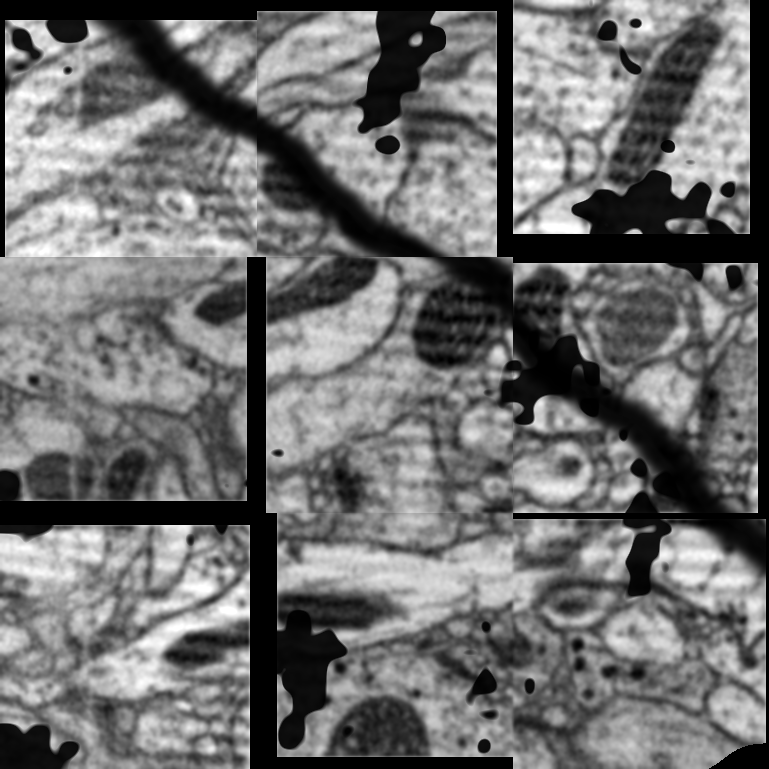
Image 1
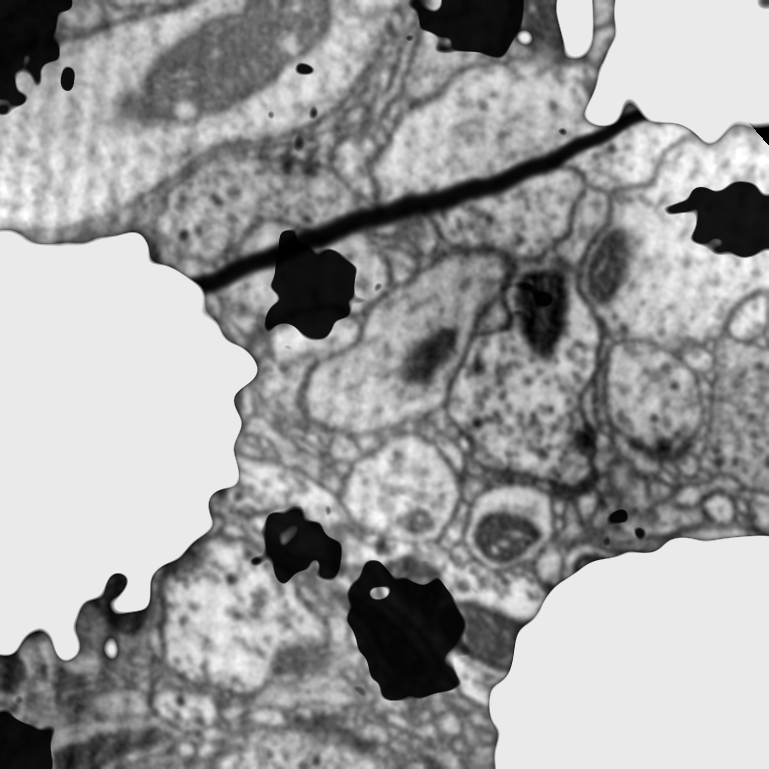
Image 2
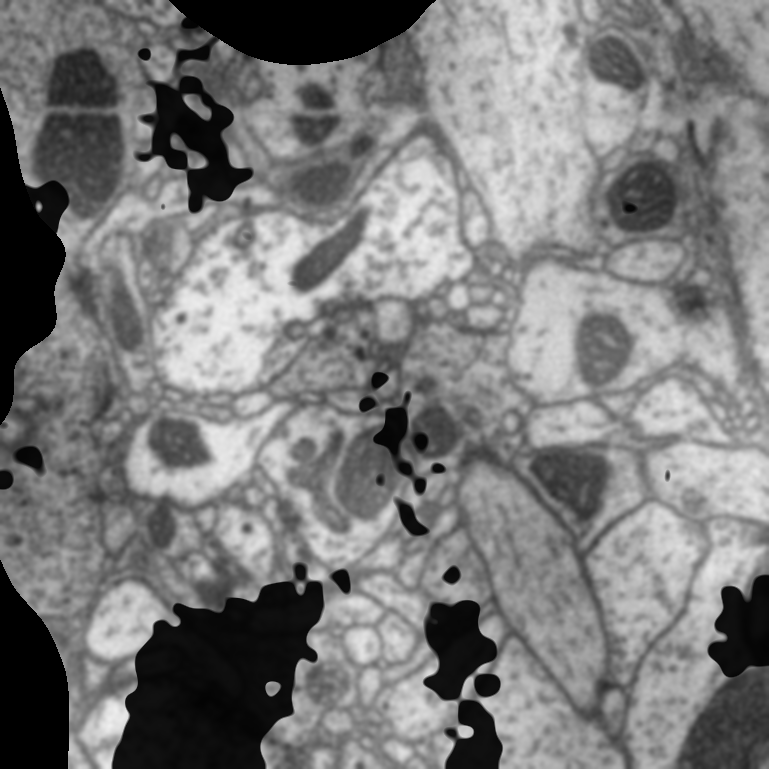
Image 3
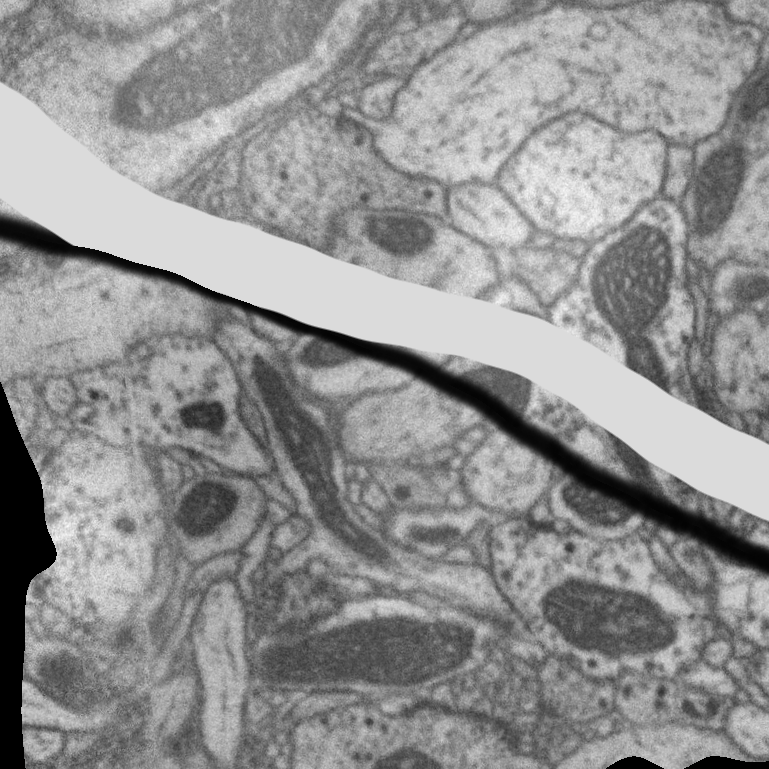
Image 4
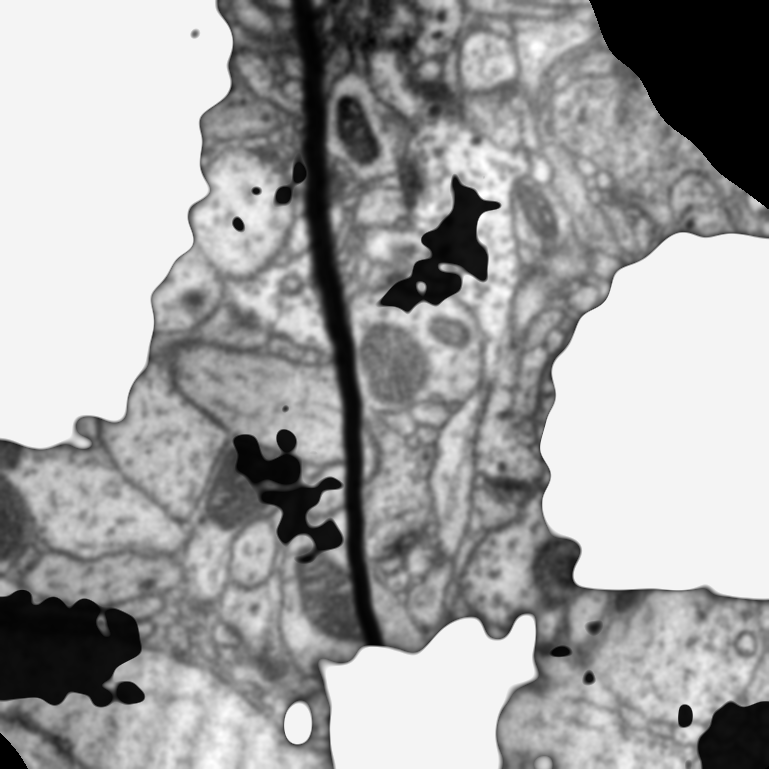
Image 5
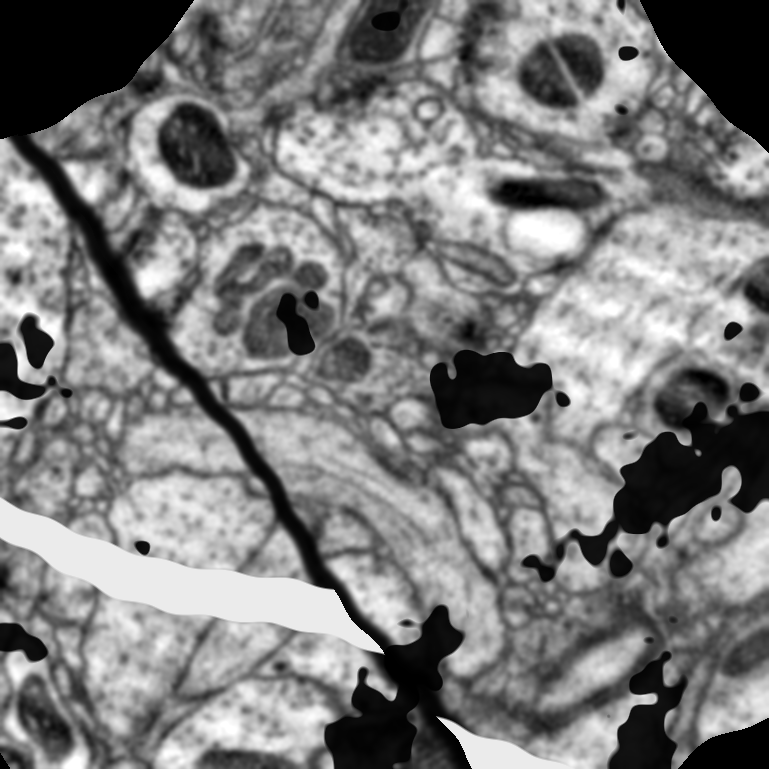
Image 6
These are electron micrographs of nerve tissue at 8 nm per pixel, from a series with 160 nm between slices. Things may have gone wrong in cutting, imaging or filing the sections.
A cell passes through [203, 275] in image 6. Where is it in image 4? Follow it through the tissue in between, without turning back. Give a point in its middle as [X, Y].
[513, 468]

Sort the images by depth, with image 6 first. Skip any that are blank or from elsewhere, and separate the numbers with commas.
6, 3, 5, 2, 4, 1

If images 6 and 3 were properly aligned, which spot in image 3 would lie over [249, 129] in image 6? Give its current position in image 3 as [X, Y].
[180, 394]

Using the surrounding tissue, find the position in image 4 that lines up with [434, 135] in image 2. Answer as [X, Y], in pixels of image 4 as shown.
[489, 75]

